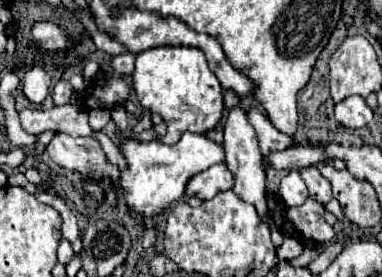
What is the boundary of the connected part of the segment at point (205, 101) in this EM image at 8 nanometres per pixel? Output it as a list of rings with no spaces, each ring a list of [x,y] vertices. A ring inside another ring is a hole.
[[[161,46],[139,52],[133,72],[133,90],[137,102],[145,110],[159,114],[167,124],[167,134],[159,140],[165,144],[177,142],[183,132],[205,134],[217,128],[223,118],[223,88],[199,48]]]

